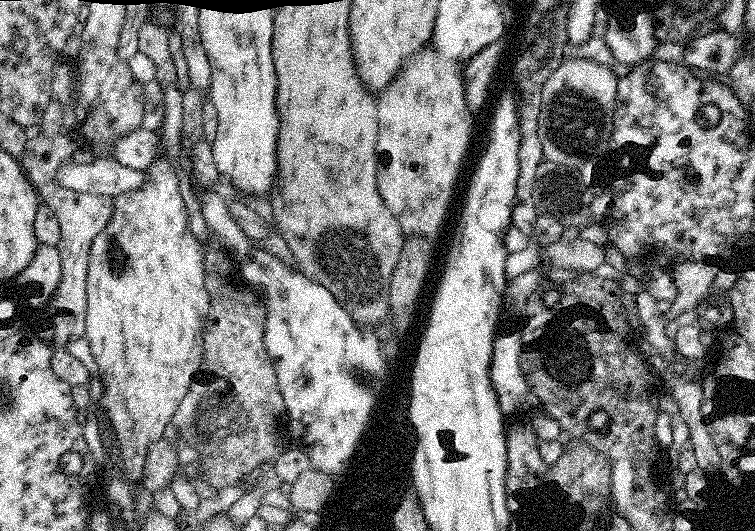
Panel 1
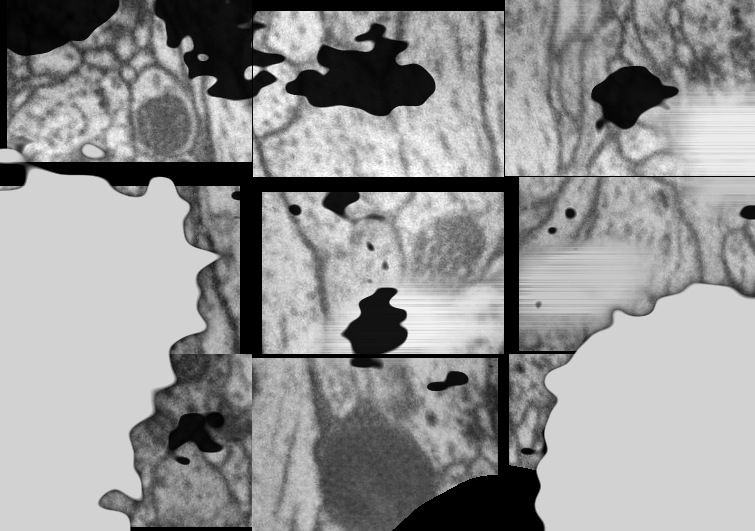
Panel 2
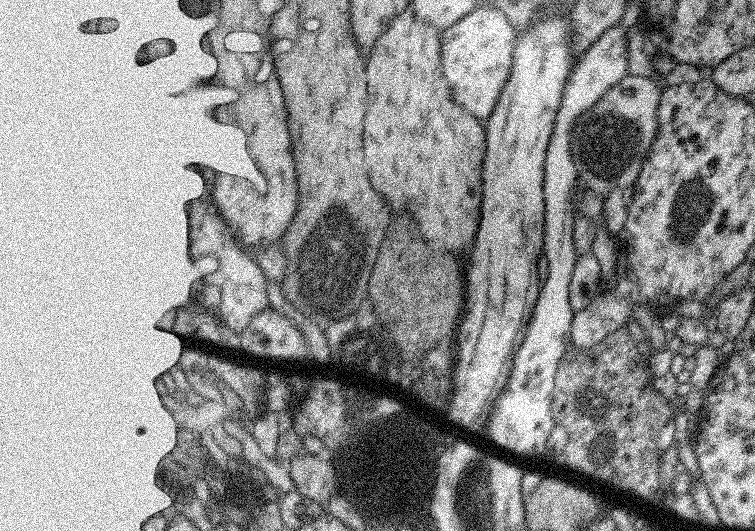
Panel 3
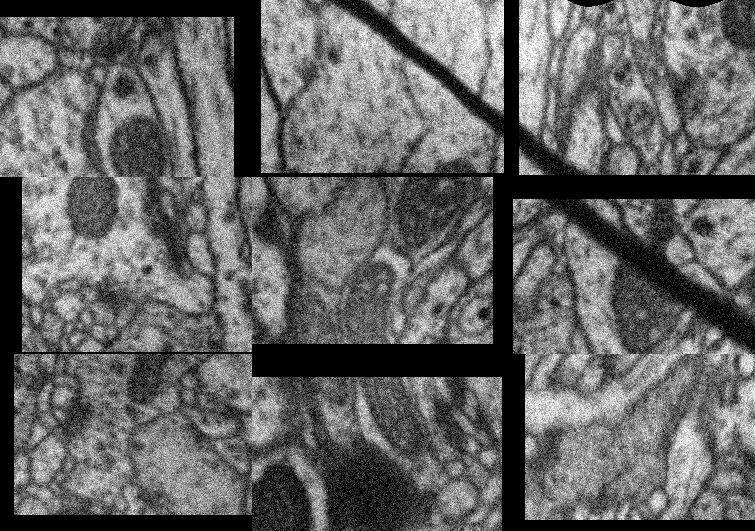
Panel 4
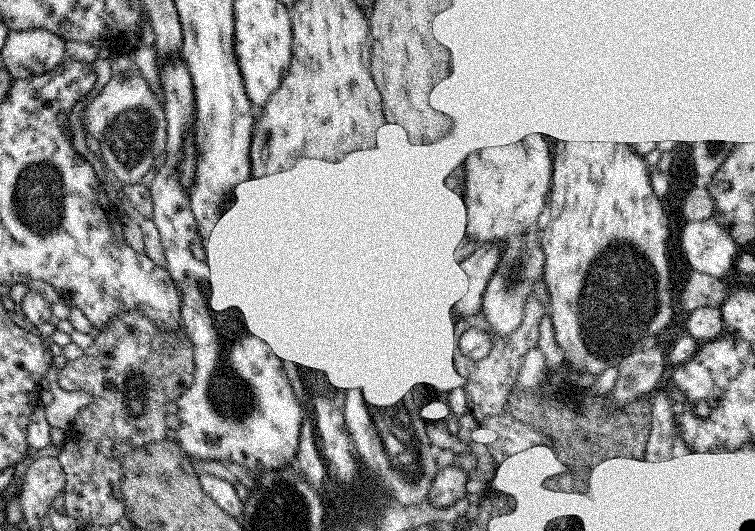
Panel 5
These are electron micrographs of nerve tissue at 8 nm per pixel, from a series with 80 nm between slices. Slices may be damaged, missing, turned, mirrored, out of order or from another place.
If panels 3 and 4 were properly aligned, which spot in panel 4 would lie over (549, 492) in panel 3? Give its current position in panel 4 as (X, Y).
(217, 476)

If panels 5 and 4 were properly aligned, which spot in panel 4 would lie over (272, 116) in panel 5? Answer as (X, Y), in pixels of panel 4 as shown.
(295, 112)

